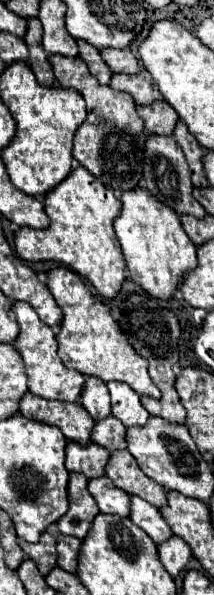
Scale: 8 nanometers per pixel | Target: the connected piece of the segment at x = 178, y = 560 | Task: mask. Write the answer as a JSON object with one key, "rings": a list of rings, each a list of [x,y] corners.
{"rings":[[[170,536],[166,542],[162,542],[158,546],[158,556],[160,556],[160,562],[164,564],[164,568],[172,576],[178,576],[178,572],[184,570],[184,566],[188,564],[192,552],[184,540],[180,540],[178,536]]]}

